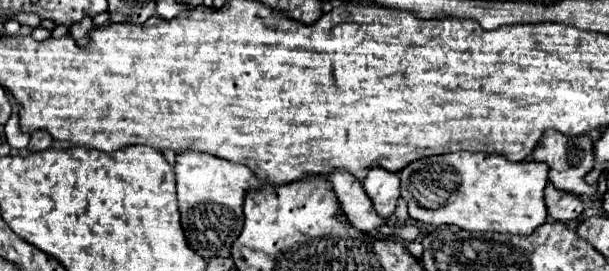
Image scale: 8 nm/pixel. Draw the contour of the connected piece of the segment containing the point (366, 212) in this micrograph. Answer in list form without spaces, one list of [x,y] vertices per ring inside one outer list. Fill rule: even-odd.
[[[336,171],[328,179],[334,185],[334,193],[340,201],[342,211],[348,215],[348,221],[354,227],[358,227],[364,233],[370,233],[388,223],[384,217],[380,217],[380,225],[378,225],[378,213],[374,211],[360,181],[354,179],[350,173]]]

